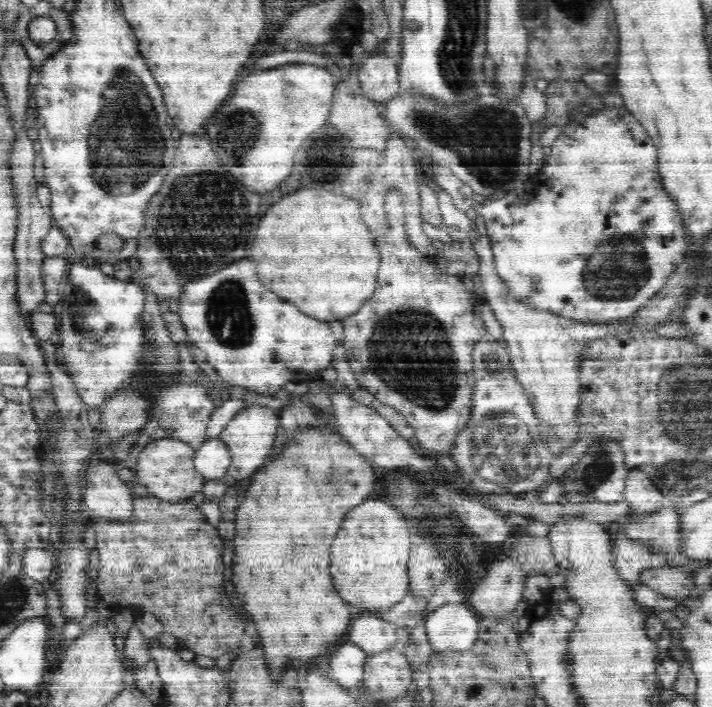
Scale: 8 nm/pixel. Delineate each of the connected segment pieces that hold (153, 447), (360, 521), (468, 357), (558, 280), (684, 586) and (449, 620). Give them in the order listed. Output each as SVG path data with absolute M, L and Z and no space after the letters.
M164 438L152 442L144 448L133 470L136 483L146 487L149 495L160 499L162 503L177 505L178 502L189 500L196 492L203 491L206 482L193 463L196 451L196 445L190 445L178 438Z
M366 500L358 506L354 506L344 522L342 528L334 540L332 546L332 562L330 562L330 572L332 572L332 582L336 586L336 592L342 596L344 602L360 608L360 610L380 612L382 609L390 608L411 590L409 579L409 562L412 558L412 548L410 542L413 541L410 522L407 517L400 512L394 504L378 502L378 500Z
M398 191L387 194L386 214L392 224L392 232L390 236L380 236L376 242L380 254L378 288L374 296L356 314L342 320L346 328L346 358L357 375L360 387L368 388L375 398L404 414L407 424L414 430L414 438L418 440L422 449L446 456L448 459L454 456L458 448L460 434L466 432L466 428L473 421L476 384L473 374L473 352L478 343L495 341L482 319L482 300L476 296L476 292L468 291L462 279L448 276L436 269L430 257L420 254L404 239L402 224L405 217L400 202L402 195Z
M610 99L603 109L593 110L580 122L570 120L564 124L546 158L544 168L532 173L535 182L538 182L536 196L526 198L519 189L512 189L506 192L503 198L484 201L479 208L480 216L486 225L486 238L490 241L490 249L492 249L492 257L494 257L494 269L502 280L502 285L506 287L508 297L518 301L520 305L547 313L554 312L558 316L566 316L566 318L574 318L574 320L582 320L582 322L588 322L588 320L590 322L608 322L608 320L628 318L636 308L644 306L664 286L667 280L666 274L673 273L682 262L682 250L686 244L686 233L682 229L678 209L666 195L660 174L658 174L658 147L638 119L621 102Z
M653 567L640 570L636 578L640 586L646 586L665 597L682 600L694 586L694 576L678 567Z
M445 603L429 614L426 630L437 652L461 651L474 646L480 625L481 616L468 603Z

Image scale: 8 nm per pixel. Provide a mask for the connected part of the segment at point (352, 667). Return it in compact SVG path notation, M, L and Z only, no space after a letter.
M346 639L340 648L330 655L329 673L345 689L356 689L358 682L362 680L362 666L367 657L366 651Z

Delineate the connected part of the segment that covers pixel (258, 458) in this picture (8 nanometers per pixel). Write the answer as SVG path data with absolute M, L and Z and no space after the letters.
M254 403L246 410L240 411L221 433L222 441L228 446L231 462L226 473L228 476L240 481L247 477L253 477L258 468L264 466L266 458L270 457L270 450L276 442L278 427L280 427L280 415L268 407Z

